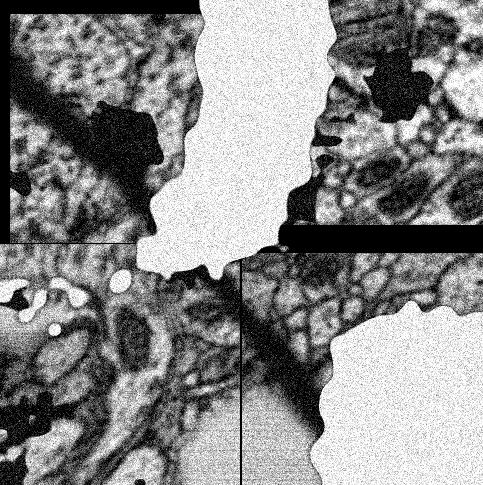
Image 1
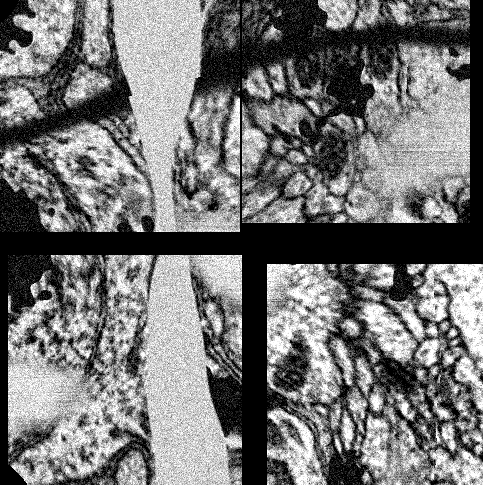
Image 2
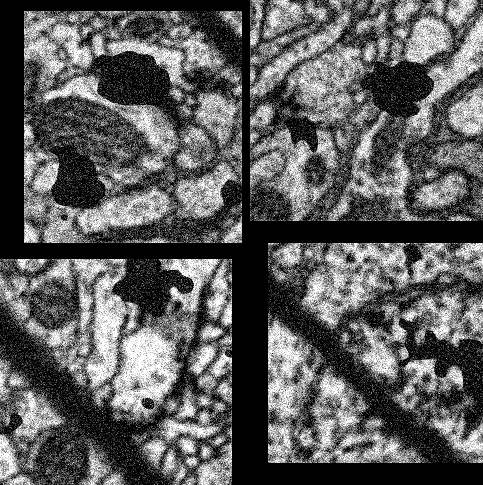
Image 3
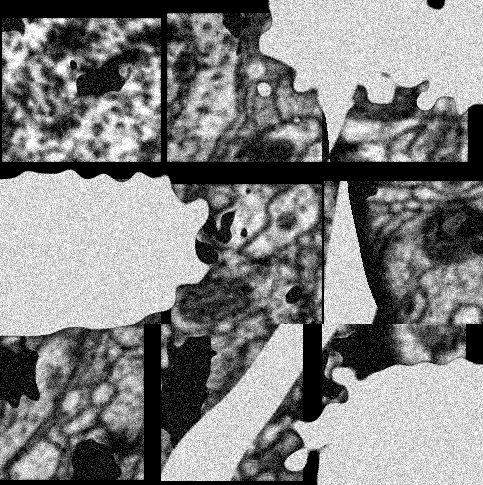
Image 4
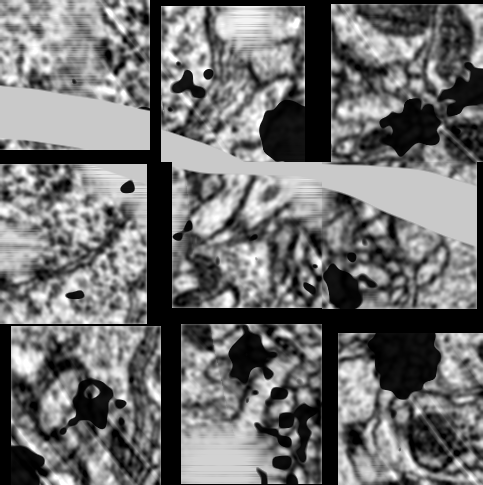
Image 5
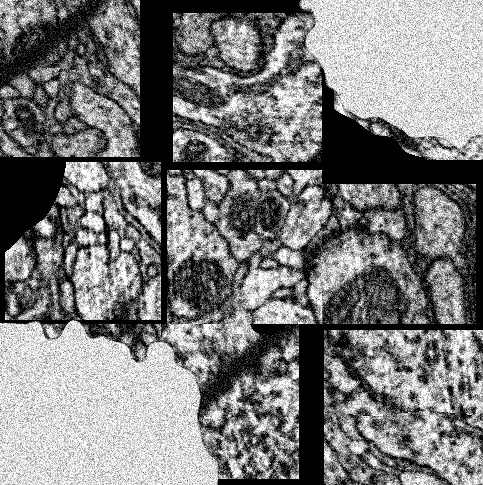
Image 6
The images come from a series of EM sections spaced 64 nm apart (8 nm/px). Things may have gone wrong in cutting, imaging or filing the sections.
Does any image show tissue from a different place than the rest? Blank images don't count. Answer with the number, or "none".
none

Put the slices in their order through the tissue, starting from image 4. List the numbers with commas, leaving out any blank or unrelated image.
4, 5, 3, 6, 1, 2

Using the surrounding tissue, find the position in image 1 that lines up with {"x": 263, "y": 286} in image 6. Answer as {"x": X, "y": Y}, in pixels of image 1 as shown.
{"x": 451, "y": 133}

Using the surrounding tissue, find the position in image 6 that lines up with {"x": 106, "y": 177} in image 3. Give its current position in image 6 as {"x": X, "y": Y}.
{"x": 415, "y": 315}

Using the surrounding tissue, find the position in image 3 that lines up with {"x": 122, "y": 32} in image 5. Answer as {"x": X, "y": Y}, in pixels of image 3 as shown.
{"x": 345, "y": 443}

